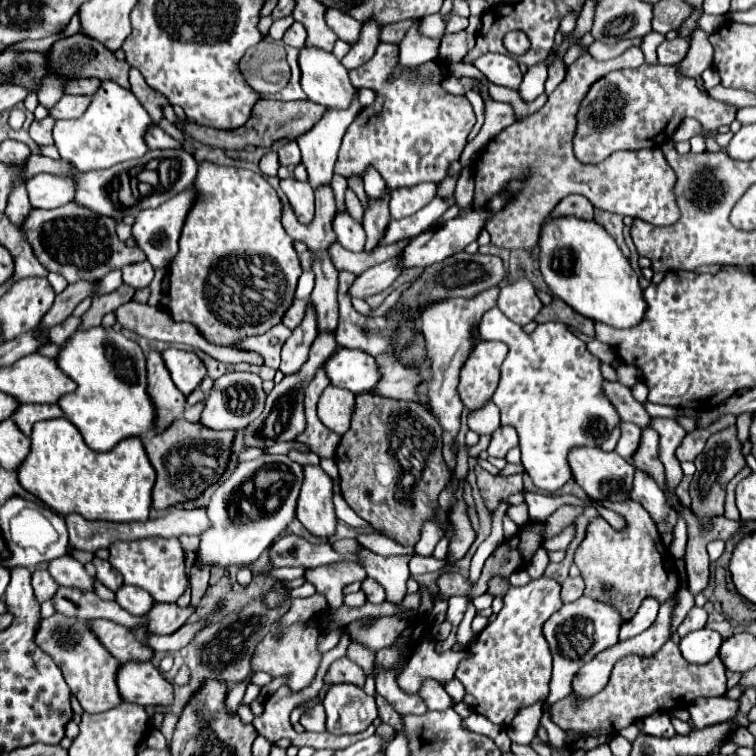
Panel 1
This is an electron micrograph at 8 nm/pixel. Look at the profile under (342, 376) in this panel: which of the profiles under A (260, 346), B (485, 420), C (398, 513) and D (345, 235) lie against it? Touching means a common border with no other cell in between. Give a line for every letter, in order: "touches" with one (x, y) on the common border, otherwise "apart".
A: apart
B: apart
C: touches (362, 392)
D: apart

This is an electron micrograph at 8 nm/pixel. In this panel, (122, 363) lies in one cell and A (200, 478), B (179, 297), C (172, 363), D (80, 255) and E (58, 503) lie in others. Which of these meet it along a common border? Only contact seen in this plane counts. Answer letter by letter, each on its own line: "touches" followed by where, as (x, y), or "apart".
A: touches (147, 433)
B: apart
C: apart
D: apart
E: touches (90, 446)

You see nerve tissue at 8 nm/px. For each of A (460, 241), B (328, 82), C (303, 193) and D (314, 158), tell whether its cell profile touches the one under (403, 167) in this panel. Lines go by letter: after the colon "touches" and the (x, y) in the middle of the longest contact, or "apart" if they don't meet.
A: apart
B: touches (351, 81)
C: apart
D: touches (341, 140)

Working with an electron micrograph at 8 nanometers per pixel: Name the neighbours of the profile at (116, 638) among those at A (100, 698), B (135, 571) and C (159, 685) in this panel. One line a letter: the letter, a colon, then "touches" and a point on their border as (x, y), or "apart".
A: touches (101, 643)
B: apart
C: touches (135, 661)

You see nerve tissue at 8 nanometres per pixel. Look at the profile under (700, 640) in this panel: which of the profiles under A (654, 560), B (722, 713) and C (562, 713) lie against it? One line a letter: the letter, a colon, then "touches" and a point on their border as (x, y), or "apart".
A: apart
B: apart
C: touches (693, 662)

